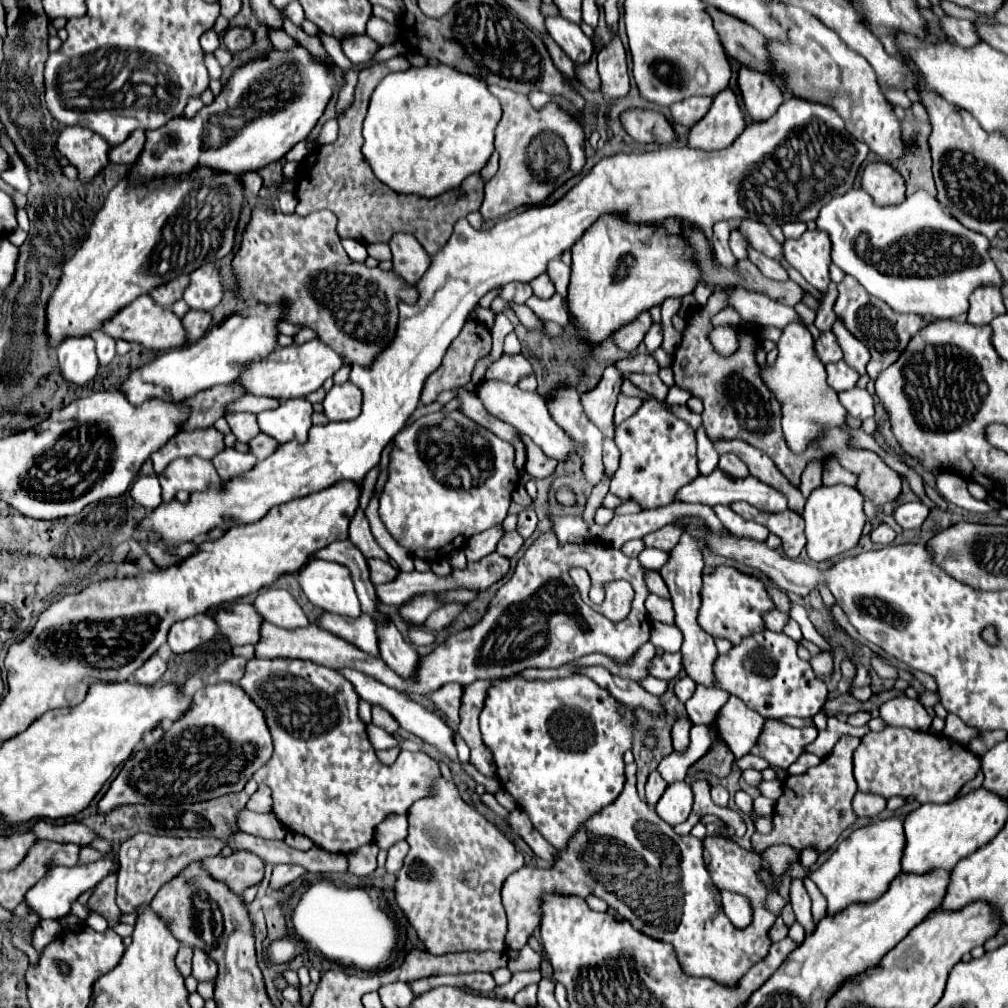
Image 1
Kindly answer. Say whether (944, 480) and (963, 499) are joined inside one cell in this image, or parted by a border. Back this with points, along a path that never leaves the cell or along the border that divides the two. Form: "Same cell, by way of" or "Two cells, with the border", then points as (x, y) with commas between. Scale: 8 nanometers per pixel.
Same cell, by way of (951, 493)

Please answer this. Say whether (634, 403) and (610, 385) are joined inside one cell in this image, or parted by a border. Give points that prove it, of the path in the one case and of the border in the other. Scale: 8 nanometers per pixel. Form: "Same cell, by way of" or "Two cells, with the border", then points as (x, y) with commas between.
Two cells, with the border (615, 426), (613, 418), (615, 408), (617, 405), (617, 400), (621, 394)

